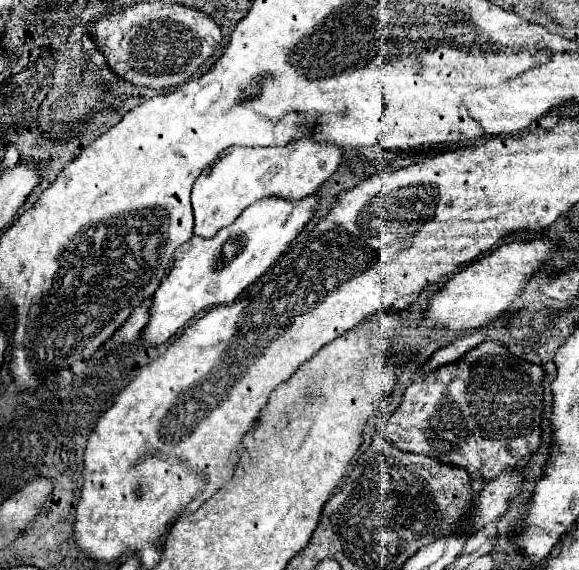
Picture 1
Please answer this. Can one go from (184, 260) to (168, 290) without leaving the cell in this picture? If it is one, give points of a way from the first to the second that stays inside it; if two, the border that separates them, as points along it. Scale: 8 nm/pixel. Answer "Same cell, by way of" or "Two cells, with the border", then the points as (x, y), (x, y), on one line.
Same cell, by way of (173, 287)

